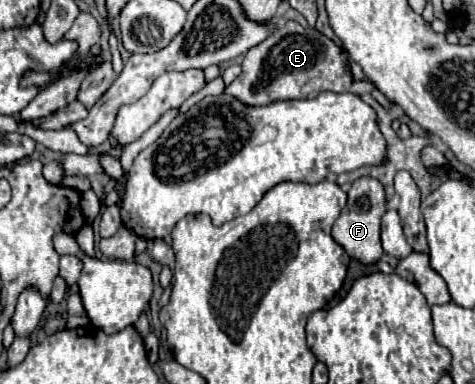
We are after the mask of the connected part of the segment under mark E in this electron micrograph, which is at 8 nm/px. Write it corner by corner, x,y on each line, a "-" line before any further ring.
285,22
275,34
253,46
243,58
243,72
229,86
225,94
235,96
245,106
267,106
279,100
303,98
303,86
313,78
323,78
323,90
347,92
353,84
349,70
349,54
317,28
301,26
299,22

